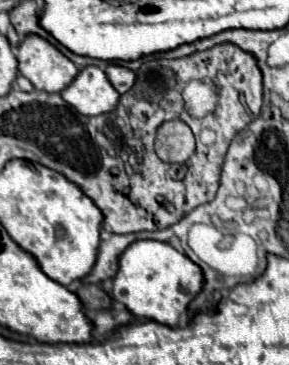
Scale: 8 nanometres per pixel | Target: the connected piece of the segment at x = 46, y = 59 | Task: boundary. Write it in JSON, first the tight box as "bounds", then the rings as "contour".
{"bounds":[17,35,79,93],"contour":[[[31,35],[17,47],[19,73],[27,77],[37,91],[61,93],[79,75],[79,69],[49,41]]]}

